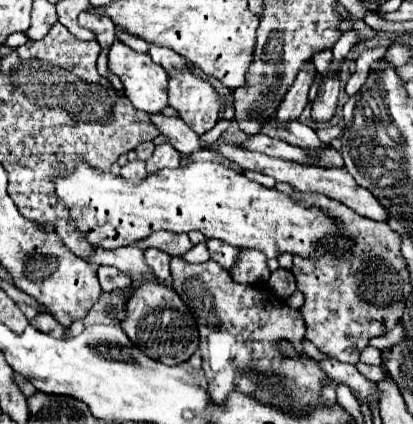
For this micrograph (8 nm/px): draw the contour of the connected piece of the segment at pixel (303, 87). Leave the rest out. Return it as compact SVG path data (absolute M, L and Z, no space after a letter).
M308 59L306 63L302 63L302 69L300 69L294 85L286 93L282 105L276 113L278 121L294 121L300 117L300 113L308 105L308 91L314 85L314 77L316 77L316 67L314 67L312 59Z

